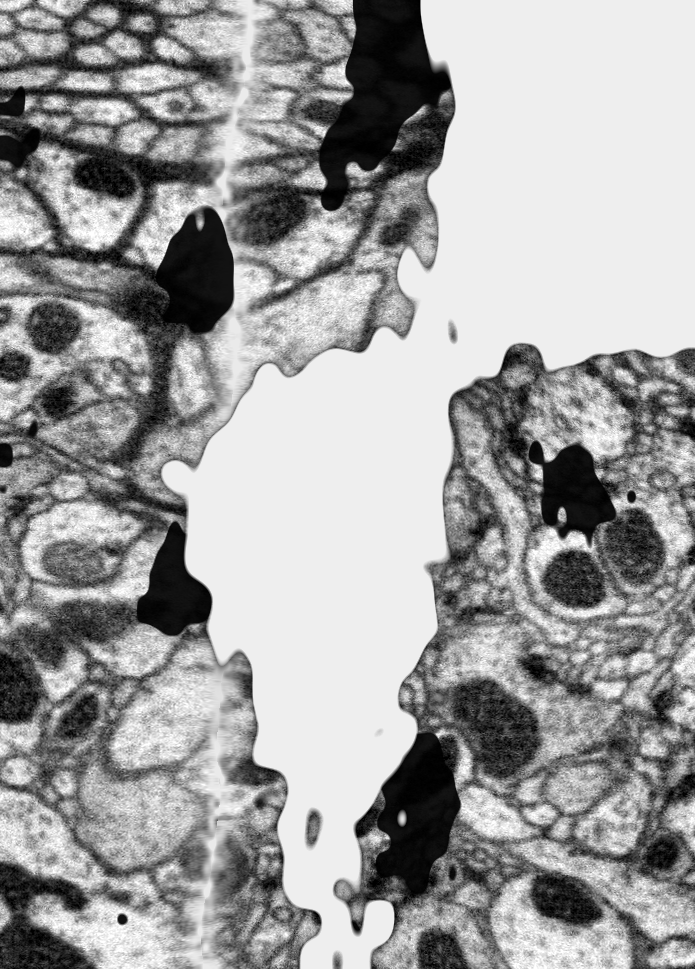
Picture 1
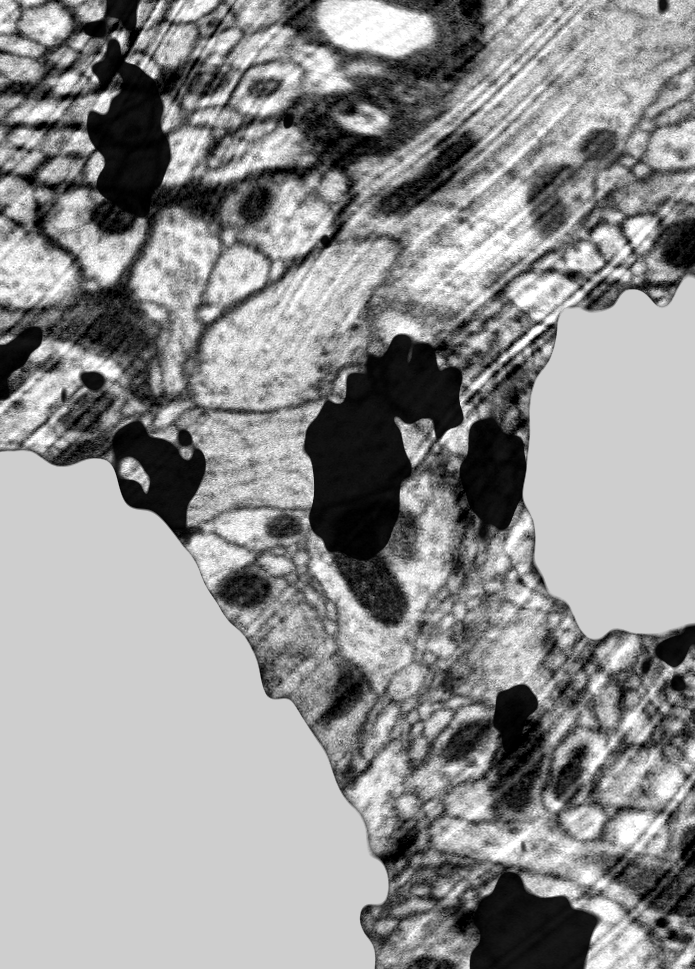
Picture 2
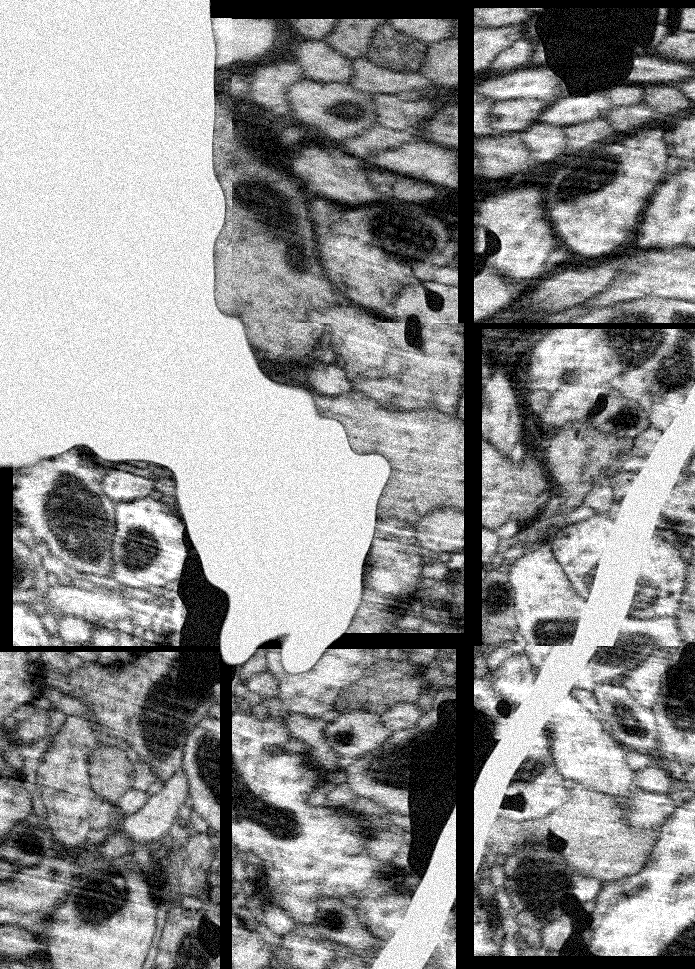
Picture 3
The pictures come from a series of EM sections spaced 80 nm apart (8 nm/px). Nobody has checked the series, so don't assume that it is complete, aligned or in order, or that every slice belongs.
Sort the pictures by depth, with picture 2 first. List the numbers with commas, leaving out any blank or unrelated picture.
2, 1, 3

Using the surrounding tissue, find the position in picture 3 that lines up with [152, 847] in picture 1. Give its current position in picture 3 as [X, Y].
[597, 853]

